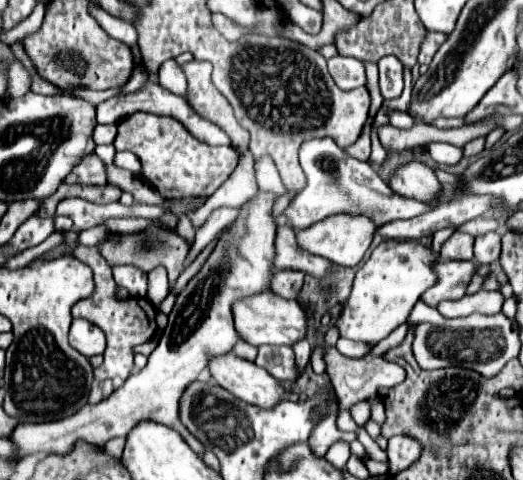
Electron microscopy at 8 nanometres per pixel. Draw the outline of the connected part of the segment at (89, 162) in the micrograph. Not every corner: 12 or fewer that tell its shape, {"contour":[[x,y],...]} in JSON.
{"contour":[[95,153],[73,167],[67,183],[107,183],[105,165]]}

